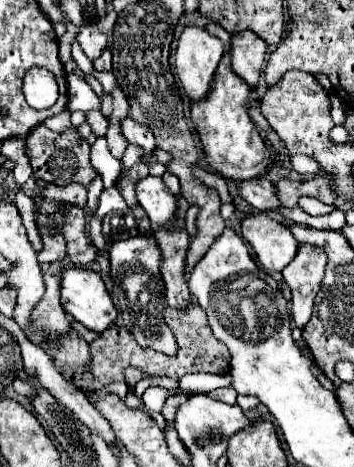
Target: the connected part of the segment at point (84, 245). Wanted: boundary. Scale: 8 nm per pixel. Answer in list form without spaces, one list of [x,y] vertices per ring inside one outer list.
[[[66,206],[60,208],[64,212],[64,224],[62,224],[62,234],[68,246],[68,260],[74,266],[88,268],[96,256],[98,248],[90,242],[86,230],[84,230],[84,210],[78,206]]]

